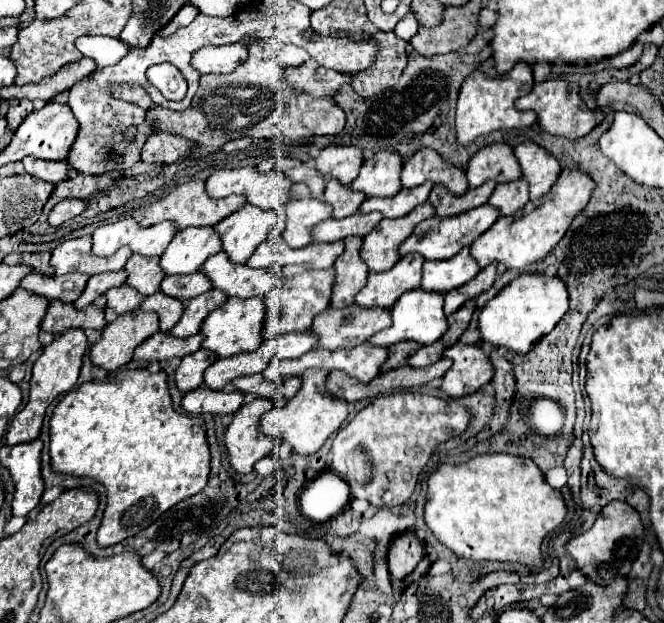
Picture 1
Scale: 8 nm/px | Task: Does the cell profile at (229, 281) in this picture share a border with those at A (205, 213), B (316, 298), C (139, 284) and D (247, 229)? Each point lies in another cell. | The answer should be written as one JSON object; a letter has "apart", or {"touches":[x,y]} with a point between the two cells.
{"A":"apart","B":{"touches":[275,288]},"C":"apart","D":{"touches":[229,259]}}

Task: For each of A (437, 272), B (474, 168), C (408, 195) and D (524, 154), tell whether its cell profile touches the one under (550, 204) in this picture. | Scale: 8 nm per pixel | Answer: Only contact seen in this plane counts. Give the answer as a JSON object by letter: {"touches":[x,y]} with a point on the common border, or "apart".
{"A":{"touches":[473,258]},"B":"apart","C":"apart","D":{"touches":[548,191]}}

